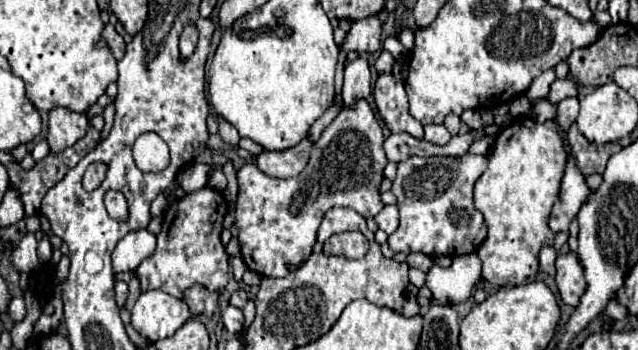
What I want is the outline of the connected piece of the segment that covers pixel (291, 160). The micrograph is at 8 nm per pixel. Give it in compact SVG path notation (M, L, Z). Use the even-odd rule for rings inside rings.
M303 139L299 145L285 149L285 151L263 151L257 159L255 165L269 177L295 177L299 175L311 155L311 141Z

